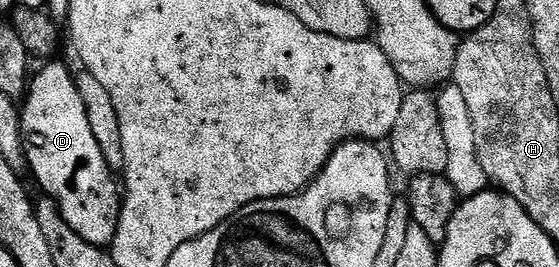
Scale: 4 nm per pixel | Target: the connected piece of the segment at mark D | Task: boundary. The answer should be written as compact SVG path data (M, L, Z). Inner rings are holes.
M49 62L41 73L34 75L29 81L27 95L23 100L21 113L21 134L25 138L25 160L27 168L33 171L37 184L44 195L54 200L61 216L83 238L83 242L91 242L96 248L108 249L113 243L123 203L119 184L113 181L114 169L107 166L103 153L99 150L99 142L95 142L95 134L91 134L91 122L87 118L87 110L83 106L83 98L77 89L74 73L69 73L65 64Z

